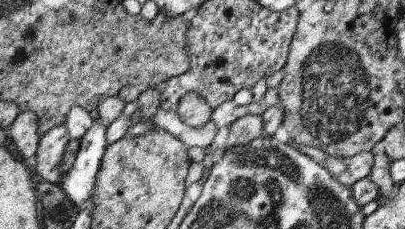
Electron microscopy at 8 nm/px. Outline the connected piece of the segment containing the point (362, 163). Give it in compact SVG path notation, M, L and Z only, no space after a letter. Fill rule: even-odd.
M360 152L352 157L340 157L325 154L325 168L332 176L346 187L354 185L358 180L368 177L374 165L374 154Z

